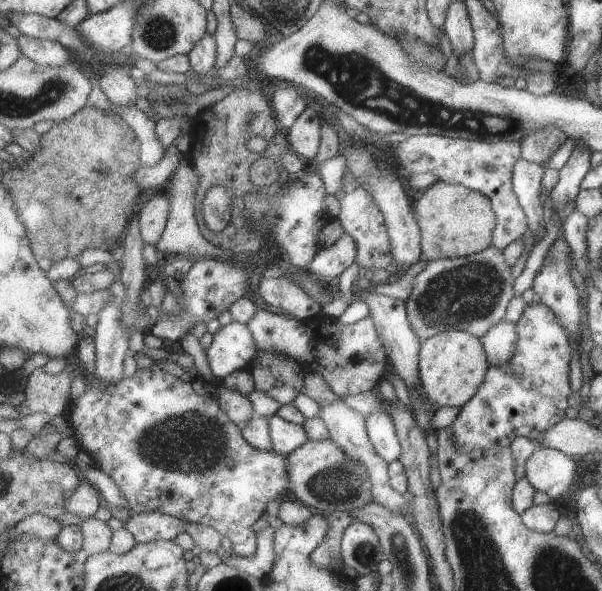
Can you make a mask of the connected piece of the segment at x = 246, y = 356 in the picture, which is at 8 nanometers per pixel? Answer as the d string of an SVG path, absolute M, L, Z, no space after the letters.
M234 321L214 337L207 356L215 378L224 381L236 371L241 371L243 364L252 367L259 351L255 333L249 325Z

